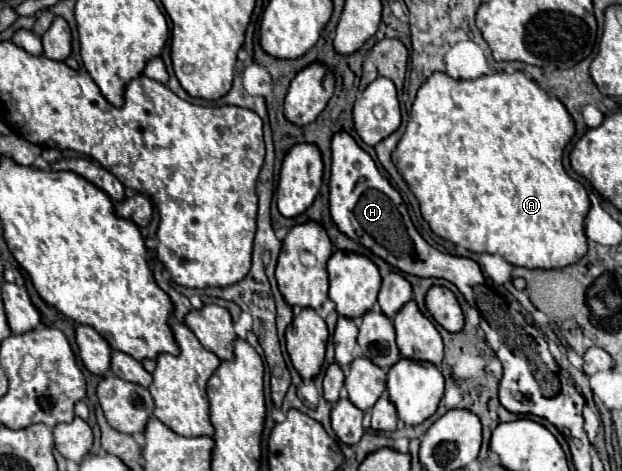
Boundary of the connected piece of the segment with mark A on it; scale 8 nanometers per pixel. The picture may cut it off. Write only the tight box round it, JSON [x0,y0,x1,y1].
[393,71,591,269]

